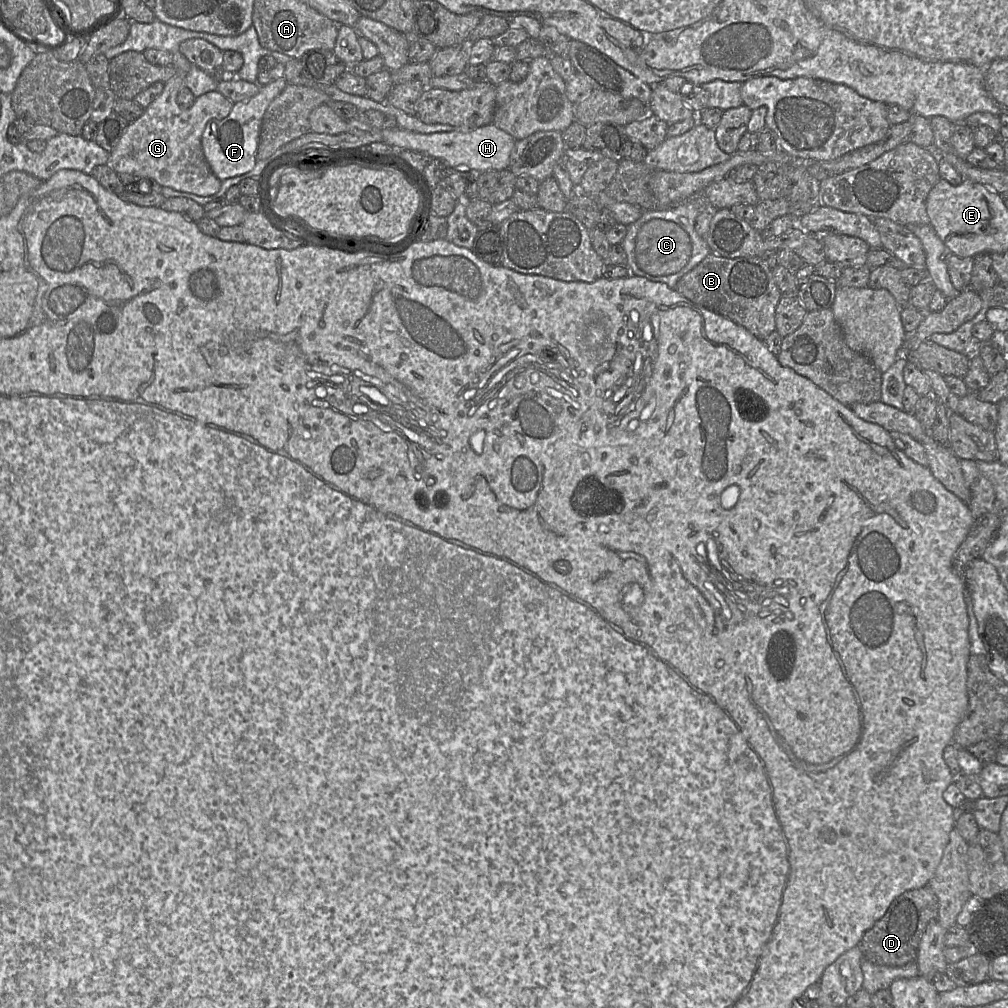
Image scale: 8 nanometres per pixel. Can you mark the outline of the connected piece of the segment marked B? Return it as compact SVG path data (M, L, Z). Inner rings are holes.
M710 253L679 279L675 290L690 301L743 326L760 340L776 330L775 310L781 292L772 269L760 257L725 258Z

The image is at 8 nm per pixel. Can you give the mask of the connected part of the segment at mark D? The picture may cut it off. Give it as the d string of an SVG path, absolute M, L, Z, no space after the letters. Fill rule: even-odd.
M929 885L902 893L892 901L883 917L864 933L858 945L864 959L890 967L902 967L916 961L921 938L938 916L938 899Z

